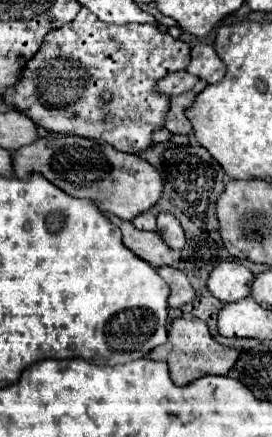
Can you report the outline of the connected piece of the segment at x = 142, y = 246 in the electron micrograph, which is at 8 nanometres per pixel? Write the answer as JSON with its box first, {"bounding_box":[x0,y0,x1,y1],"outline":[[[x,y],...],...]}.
{"bounding_box":[106,214,180,268],"outline":[[[106,214],[106,218],[122,230],[124,246],[128,250],[132,250],[138,258],[146,260],[150,266],[154,266],[154,268],[158,268],[158,266],[174,266],[174,264],[180,262],[180,252],[170,250],[162,242],[162,238],[158,238],[158,234],[146,232],[146,230],[136,230],[132,226],[132,222],[120,220],[114,214]]]}

